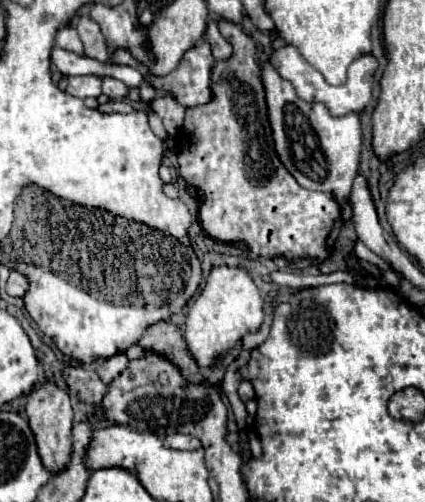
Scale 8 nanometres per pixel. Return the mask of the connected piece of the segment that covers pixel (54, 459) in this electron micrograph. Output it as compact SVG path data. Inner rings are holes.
M46 383L44 387L34 389L26 403L26 415L38 445L38 455L46 471L50 471L52 475L64 471L66 465L70 463L70 453L72 453L72 407L68 393L56 387L54 383Z

